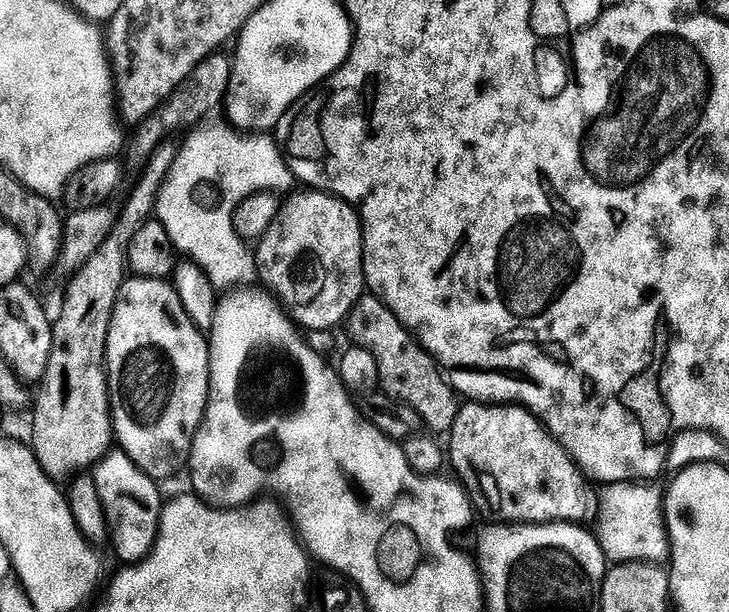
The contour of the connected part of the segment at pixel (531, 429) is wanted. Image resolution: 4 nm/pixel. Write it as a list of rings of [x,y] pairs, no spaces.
[[[468,402],[461,407],[456,416],[456,421],[450,433],[452,441],[446,444],[447,451],[450,453],[450,464],[453,464],[466,479],[476,479],[476,484],[480,487],[480,492],[484,495],[484,500],[497,512],[501,521],[510,524],[554,524],[557,522],[580,522],[583,516],[587,514],[588,508],[584,505],[584,484],[585,477],[579,468],[573,464],[569,458],[567,450],[548,433],[548,429],[532,415],[526,408],[519,406],[489,406],[479,402]]]

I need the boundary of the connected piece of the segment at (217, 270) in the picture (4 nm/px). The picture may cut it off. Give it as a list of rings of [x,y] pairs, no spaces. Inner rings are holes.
[[[231,123],[212,124],[197,127],[187,133],[181,143],[176,160],[169,170],[168,179],[157,194],[155,219],[166,226],[173,245],[181,253],[186,252],[200,269],[208,275],[210,282],[218,290],[232,290],[243,280],[257,275],[258,269],[249,245],[240,239],[234,230],[234,214],[243,200],[249,196],[261,193],[287,193],[293,187],[294,177],[288,168],[288,161],[279,143],[275,144],[268,134],[249,134],[239,128],[233,128]]]

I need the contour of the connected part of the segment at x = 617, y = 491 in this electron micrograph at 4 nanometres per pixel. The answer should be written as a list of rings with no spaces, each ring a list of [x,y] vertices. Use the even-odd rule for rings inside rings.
[[[644,482],[610,484],[600,496],[594,535],[605,557],[616,564],[646,563],[659,565],[670,556],[668,525],[664,523],[665,489],[648,488]]]

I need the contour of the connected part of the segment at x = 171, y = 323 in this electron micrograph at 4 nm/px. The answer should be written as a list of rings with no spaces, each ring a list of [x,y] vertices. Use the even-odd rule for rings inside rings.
[[[125,279],[117,294],[106,338],[109,402],[111,404],[114,440],[139,468],[157,482],[175,474],[188,463],[192,443],[208,409],[208,387],[210,386],[210,358],[205,333],[186,314],[176,289],[168,280]],[[152,347],[162,350],[176,364],[176,376],[172,380],[174,398],[168,407],[168,416],[152,428],[149,424],[132,421],[130,412],[124,412],[126,399],[126,357],[131,352]]]

